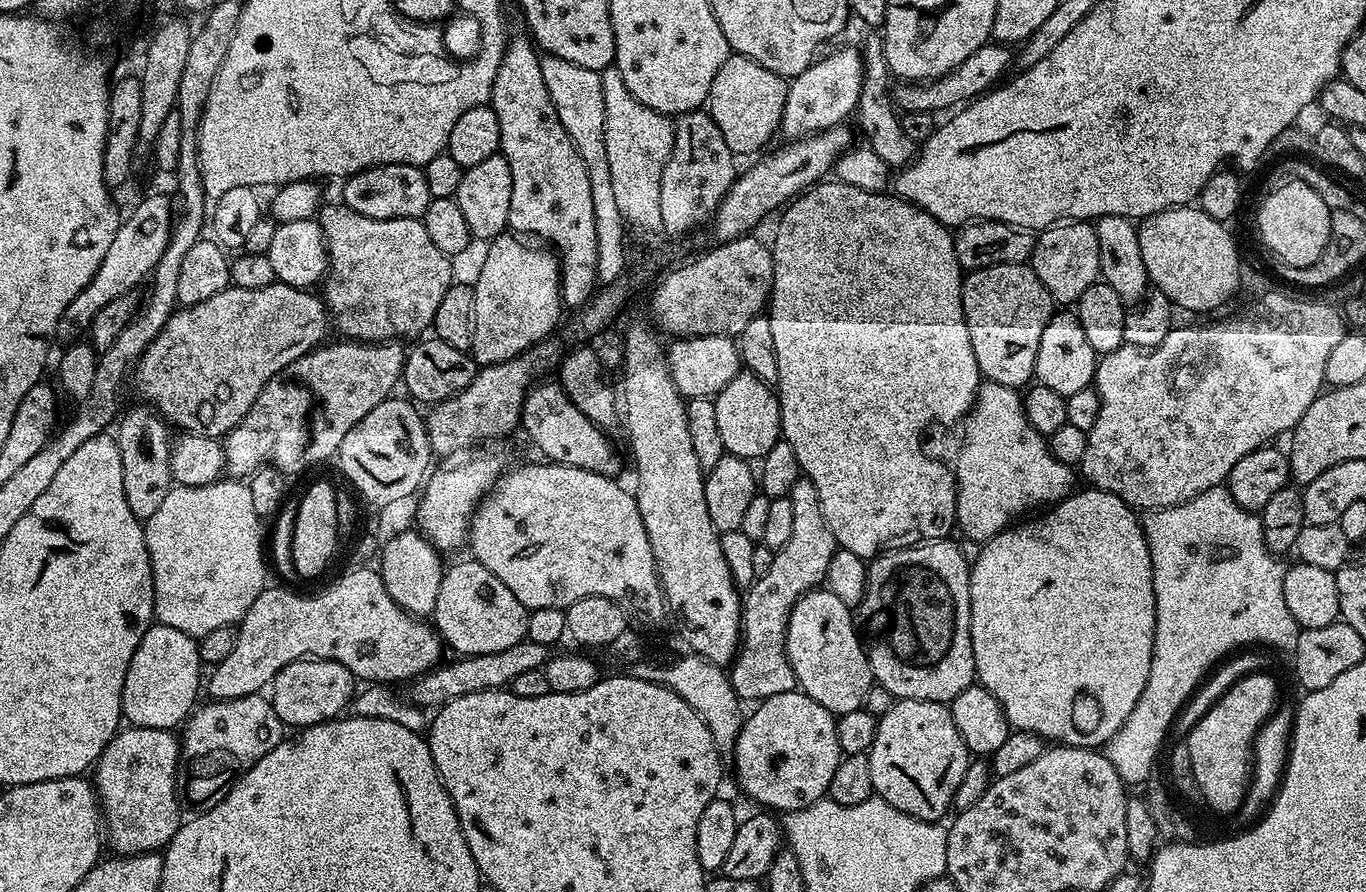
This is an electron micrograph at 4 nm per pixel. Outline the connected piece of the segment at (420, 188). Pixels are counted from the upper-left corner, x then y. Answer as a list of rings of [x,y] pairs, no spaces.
[[[379,164],[347,177],[343,181],[344,196],[342,203],[358,214],[366,214],[370,218],[410,218],[423,217],[426,206],[432,200],[430,186],[426,186],[423,168],[415,168],[409,164]]]

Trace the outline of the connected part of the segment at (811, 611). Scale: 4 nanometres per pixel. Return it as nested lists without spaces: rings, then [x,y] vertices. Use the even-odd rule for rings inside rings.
[[[827,590],[807,592],[796,603],[788,619],[786,654],[788,655],[788,664],[792,667],[792,673],[796,676],[799,691],[814,698],[814,702],[826,706],[828,712],[839,714],[863,708],[866,694],[874,683],[872,667],[868,664],[868,653],[862,643],[862,636],[858,631],[853,609],[844,604],[842,598],[834,598],[834,594]]]

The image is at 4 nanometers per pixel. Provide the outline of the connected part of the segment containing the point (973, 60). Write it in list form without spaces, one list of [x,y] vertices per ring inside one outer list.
[[[989,42],[978,50],[974,50],[974,54],[970,54],[970,58],[966,58],[966,62],[962,62],[954,70],[942,74],[937,80],[908,82],[900,86],[897,92],[895,89],[894,100],[901,113],[930,112],[940,114],[943,108],[956,110],[997,87],[1005,79],[1004,71],[1011,64],[1014,64],[1013,49],[1007,44]]]

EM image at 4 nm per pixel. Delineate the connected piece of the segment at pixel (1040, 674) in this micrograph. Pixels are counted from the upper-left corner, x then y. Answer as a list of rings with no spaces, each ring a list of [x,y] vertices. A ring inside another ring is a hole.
[[[1088,486],[1085,489],[1085,492],[1073,491],[1072,495],[1051,505],[1040,514],[1045,516],[1040,516],[1037,520],[1025,519],[1015,526],[1005,528],[981,547],[976,560],[971,561],[968,573],[970,622],[976,680],[983,688],[990,690],[994,698],[998,698],[1009,725],[1015,731],[1033,732],[1045,741],[1055,742],[1060,746],[1099,749],[1107,745],[1110,737],[1124,725],[1126,718],[1130,718],[1130,710],[1134,710],[1138,698],[1142,698],[1142,690],[1146,690],[1146,678],[1150,678],[1150,662],[1154,650],[1156,603],[1154,570],[1141,517],[1122,498],[1103,492],[1100,488]]]

